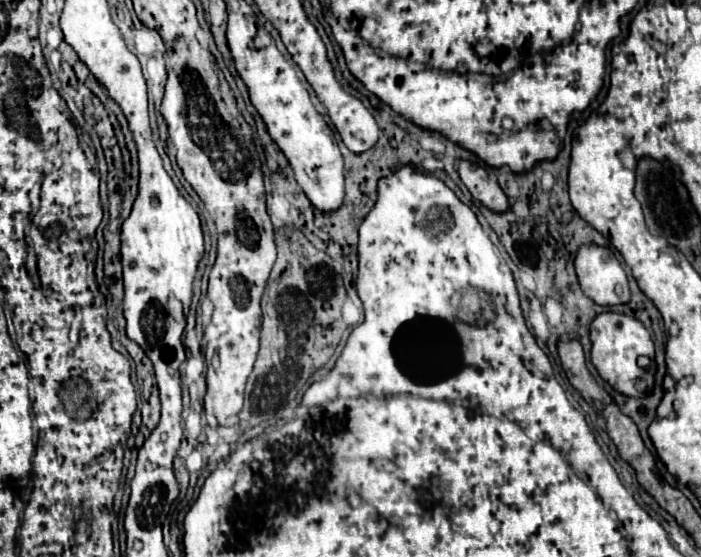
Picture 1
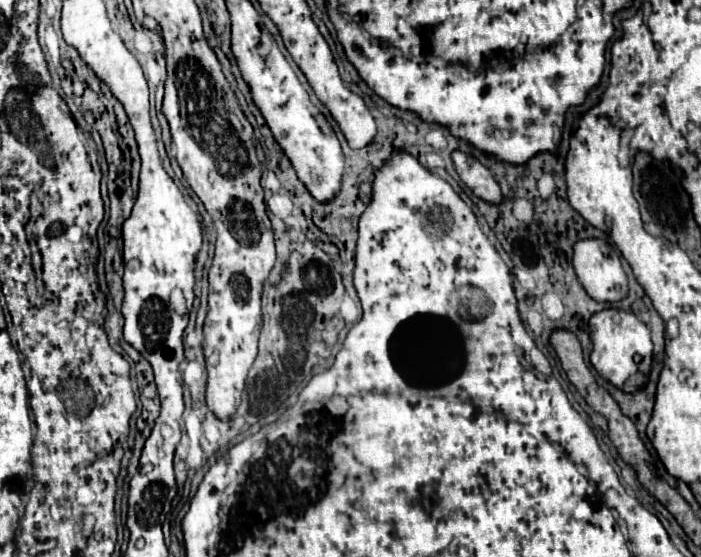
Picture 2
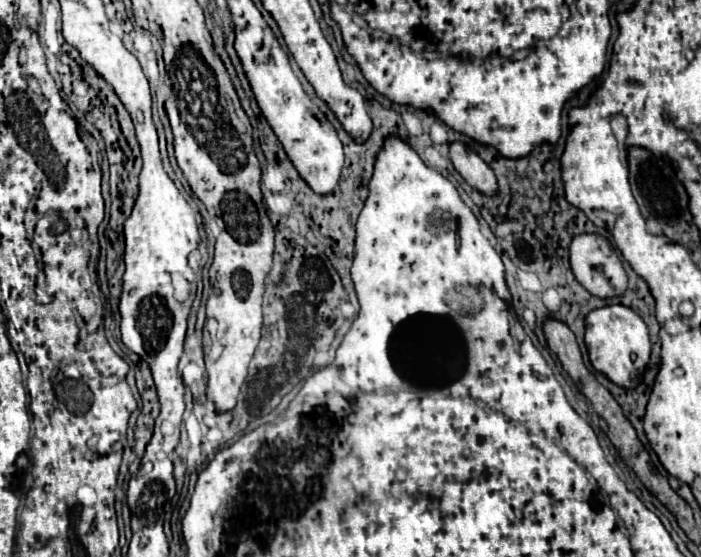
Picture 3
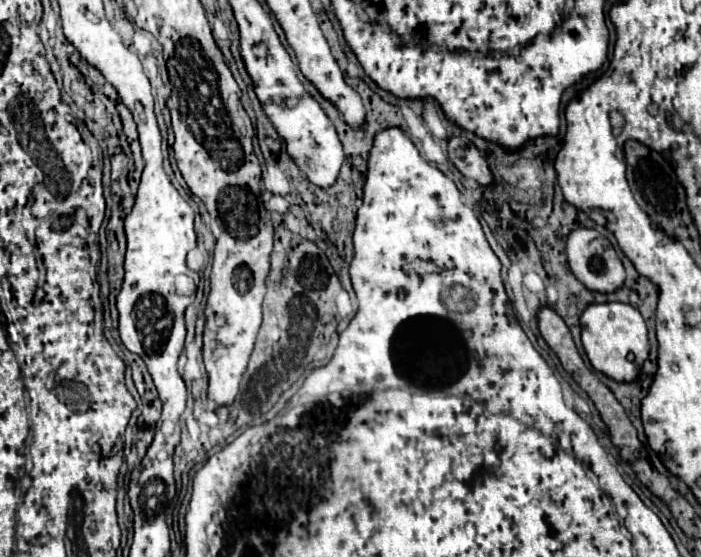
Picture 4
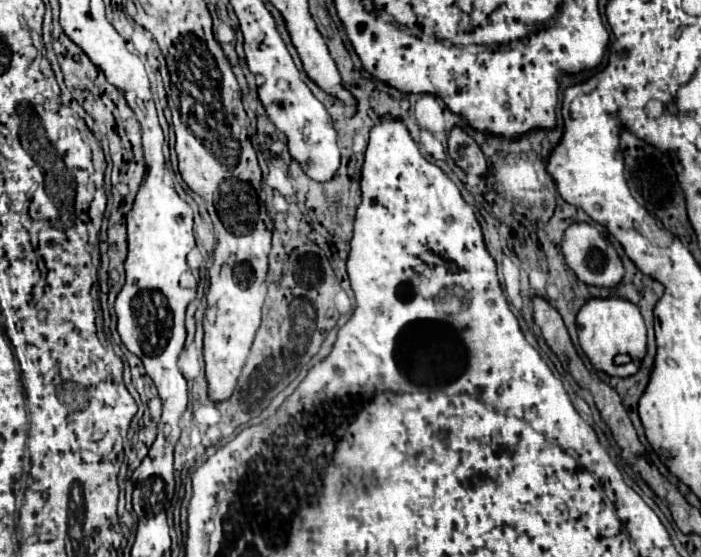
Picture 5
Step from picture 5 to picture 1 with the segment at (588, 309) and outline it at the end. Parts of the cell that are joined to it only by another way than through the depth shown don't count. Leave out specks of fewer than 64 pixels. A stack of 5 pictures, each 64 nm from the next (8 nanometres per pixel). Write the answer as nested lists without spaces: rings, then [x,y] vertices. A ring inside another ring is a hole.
[[[602,312],[600,316],[594,318],[590,326],[590,340],[592,340],[592,364],[596,366],[600,378],[606,380],[616,392],[624,396],[634,396],[634,398],[642,398],[652,392],[656,366],[652,364],[652,368],[644,372],[636,364],[638,356],[648,356],[654,360],[654,342],[642,322],[638,322],[632,316],[624,316],[616,312]]]

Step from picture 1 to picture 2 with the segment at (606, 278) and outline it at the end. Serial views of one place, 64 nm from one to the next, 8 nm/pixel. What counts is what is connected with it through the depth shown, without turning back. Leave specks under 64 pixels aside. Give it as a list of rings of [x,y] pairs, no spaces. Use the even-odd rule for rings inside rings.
[[[580,240],[574,246],[572,266],[580,284],[596,302],[618,302],[628,294],[620,256],[610,254],[612,248],[604,240]]]

